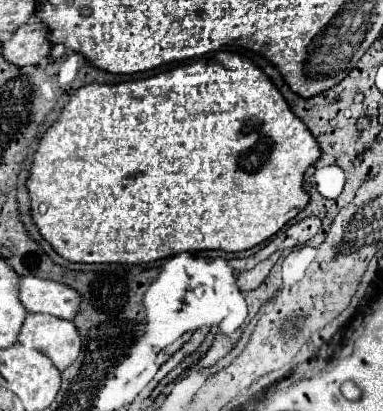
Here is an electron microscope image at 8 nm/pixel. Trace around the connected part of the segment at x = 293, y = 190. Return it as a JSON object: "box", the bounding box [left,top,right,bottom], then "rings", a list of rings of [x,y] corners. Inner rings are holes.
{"box":[26,51,320,263],"rings":[[[218,51],[210,57],[180,65],[166,73],[128,81],[120,85],[100,85],[88,83],[72,93],[70,101],[64,105],[58,121],[48,127],[42,135],[40,145],[34,153],[30,175],[26,179],[26,189],[30,195],[30,213],[40,235],[52,245],[52,249],[76,263],[150,263],[166,259],[184,251],[204,251],[220,249],[226,253],[238,253],[260,245],[270,239],[278,229],[282,229],[290,219],[294,219],[308,203],[308,193],[304,191],[304,171],[314,165],[320,157],[320,147],[308,127],[290,111],[288,103],[274,87],[270,79],[246,57],[230,51]],[[40,207],[46,211],[42,213]]]}

